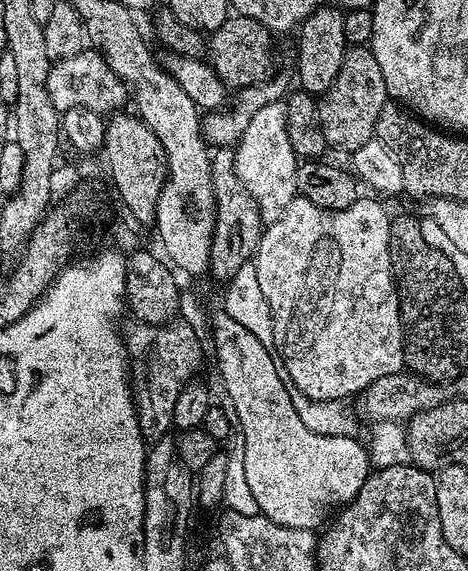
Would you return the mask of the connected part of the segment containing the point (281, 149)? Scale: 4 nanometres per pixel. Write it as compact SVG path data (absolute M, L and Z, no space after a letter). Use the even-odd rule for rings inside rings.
M284 102L263 105L251 125L235 144L235 169L243 189L257 202L257 208L266 224L273 223L291 205L297 194L297 168L299 160L293 151Z

